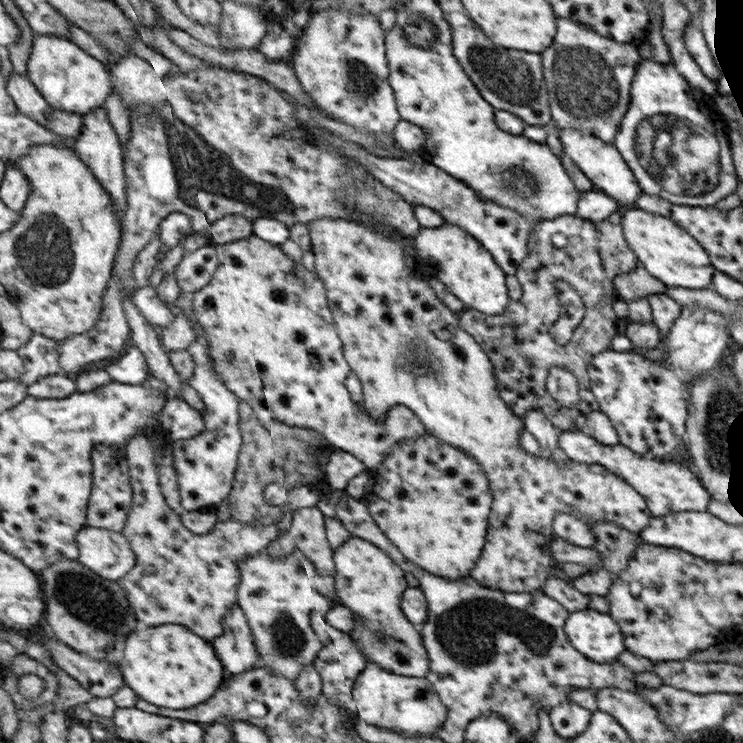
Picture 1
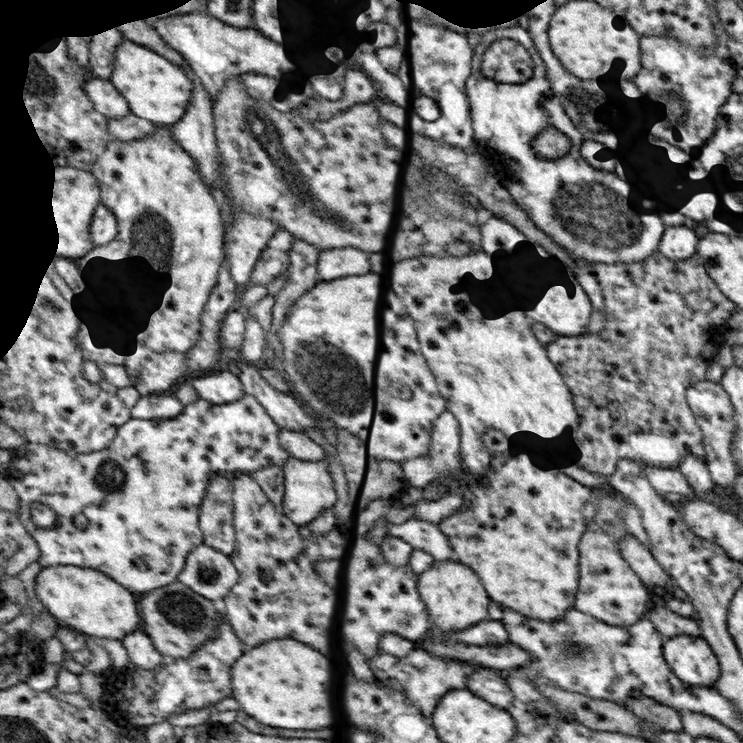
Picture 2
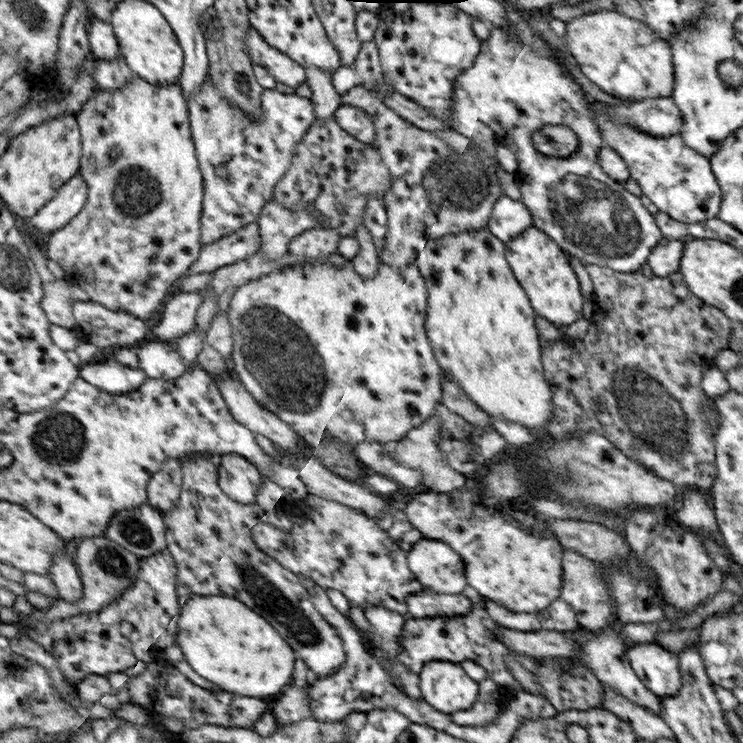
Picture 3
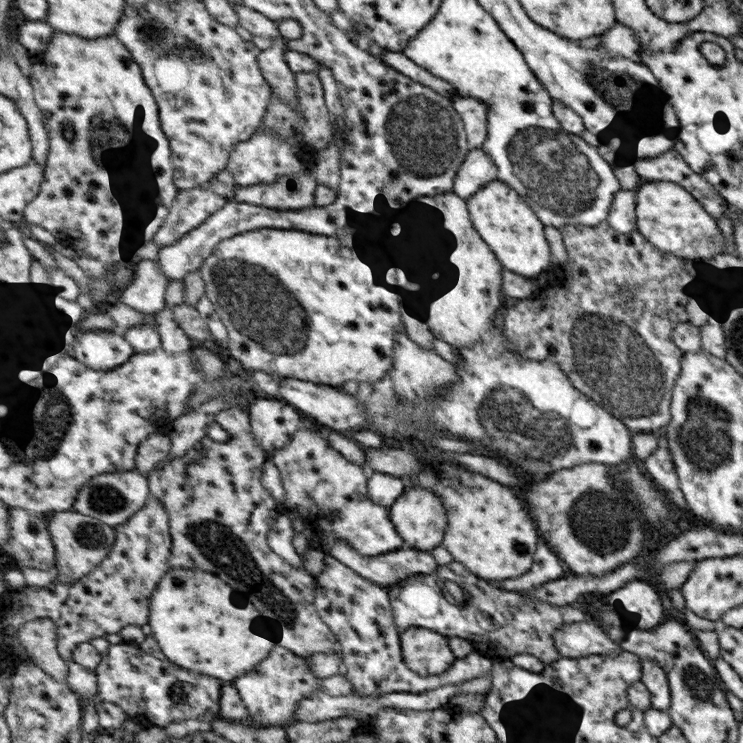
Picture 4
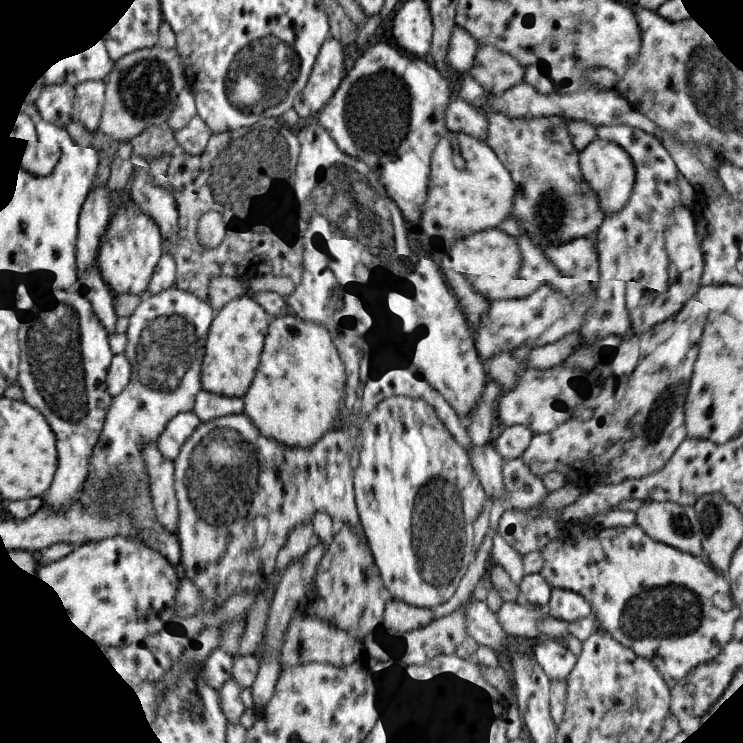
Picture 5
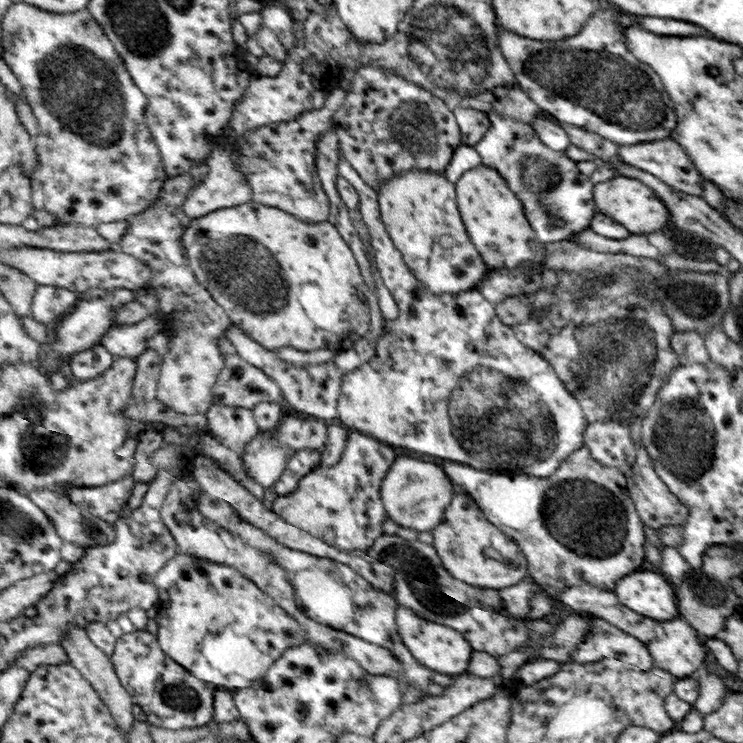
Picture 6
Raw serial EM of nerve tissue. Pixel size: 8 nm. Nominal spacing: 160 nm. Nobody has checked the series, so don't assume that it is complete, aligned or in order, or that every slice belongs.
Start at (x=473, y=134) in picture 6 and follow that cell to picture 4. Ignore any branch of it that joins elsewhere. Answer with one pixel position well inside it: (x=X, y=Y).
(x=474, y=112)

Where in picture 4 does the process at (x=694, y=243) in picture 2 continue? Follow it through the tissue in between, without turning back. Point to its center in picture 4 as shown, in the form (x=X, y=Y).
(x=623, y=217)

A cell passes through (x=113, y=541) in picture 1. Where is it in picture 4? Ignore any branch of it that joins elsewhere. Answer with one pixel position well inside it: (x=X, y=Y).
(x=115, y=498)

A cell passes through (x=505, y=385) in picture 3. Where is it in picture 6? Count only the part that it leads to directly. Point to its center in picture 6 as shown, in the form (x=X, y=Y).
(x=420, y=215)

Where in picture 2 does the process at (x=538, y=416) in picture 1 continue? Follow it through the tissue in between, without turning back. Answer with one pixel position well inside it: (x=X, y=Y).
(x=698, y=567)

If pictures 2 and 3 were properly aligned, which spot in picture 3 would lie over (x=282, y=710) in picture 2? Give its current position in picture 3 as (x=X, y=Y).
(x=227, y=666)

